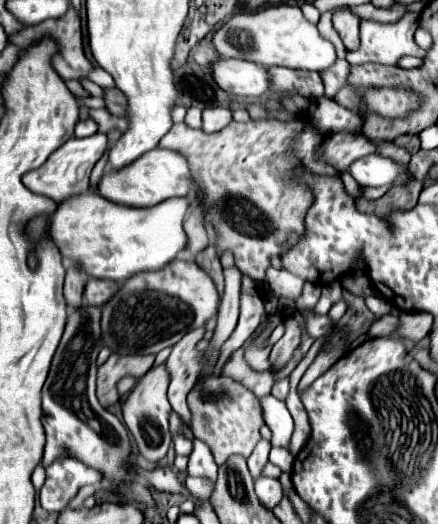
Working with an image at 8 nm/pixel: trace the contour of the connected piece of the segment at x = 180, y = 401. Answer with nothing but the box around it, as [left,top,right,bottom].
[165,329,203,439]

